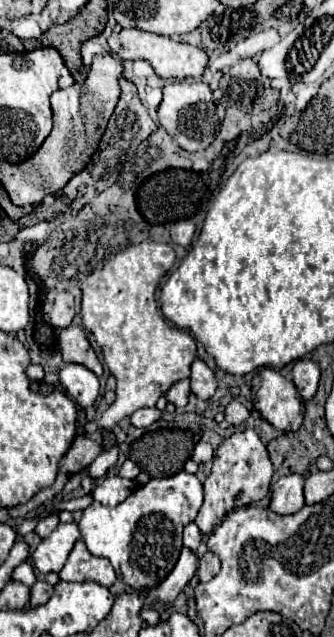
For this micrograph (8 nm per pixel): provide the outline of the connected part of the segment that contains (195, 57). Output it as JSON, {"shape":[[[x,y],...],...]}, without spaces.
{"shape":[[[138,29],[114,31],[108,37],[108,45],[118,57],[122,57],[126,61],[134,61],[134,59],[148,61],[152,65],[152,69],[156,71],[156,75],[162,77],[162,79],[200,77],[206,63],[208,63],[208,55],[200,47],[186,45],[186,43],[176,43],[170,37],[162,37],[162,35],[154,35],[154,33],[146,33],[146,31],[138,31]]]}

